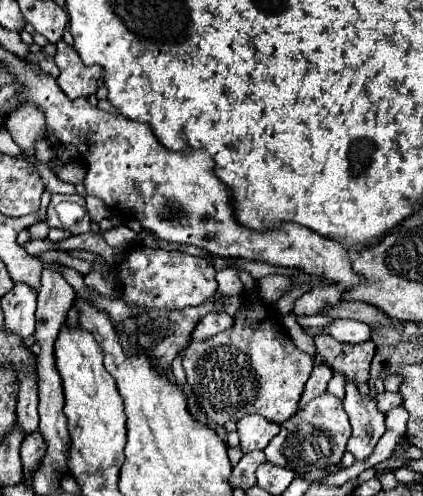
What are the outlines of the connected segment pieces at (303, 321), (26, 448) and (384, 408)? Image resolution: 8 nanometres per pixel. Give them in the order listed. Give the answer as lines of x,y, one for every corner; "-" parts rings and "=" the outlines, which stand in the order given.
314,315
314,316
297,316
297,322
300,326
304,327
318,327
323,329
328,324
330,324
334,319
329,316
324,315
=
40,434
26,436
22,446
20,446
20,458
22,458
22,468
24,468
24,478
26,480
30,480
34,468
42,460
42,456
44,456
44,452
42,452
42,436
=
380,392
380,394
374,396
374,400
376,400
376,404
378,404
378,410
384,412
384,414
386,414
390,408
402,404
400,392

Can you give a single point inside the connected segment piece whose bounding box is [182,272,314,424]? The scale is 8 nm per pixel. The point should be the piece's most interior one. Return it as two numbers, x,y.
254,367

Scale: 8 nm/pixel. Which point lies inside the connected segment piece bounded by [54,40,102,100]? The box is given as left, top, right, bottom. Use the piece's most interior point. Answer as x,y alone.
73,79

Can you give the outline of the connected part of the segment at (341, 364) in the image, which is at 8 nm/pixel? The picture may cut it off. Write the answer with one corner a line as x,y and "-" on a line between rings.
318,334
314,342
324,362
334,372
346,376
348,382
354,382
362,396
368,396
368,370
376,346
370,340
362,344
342,344
330,334

